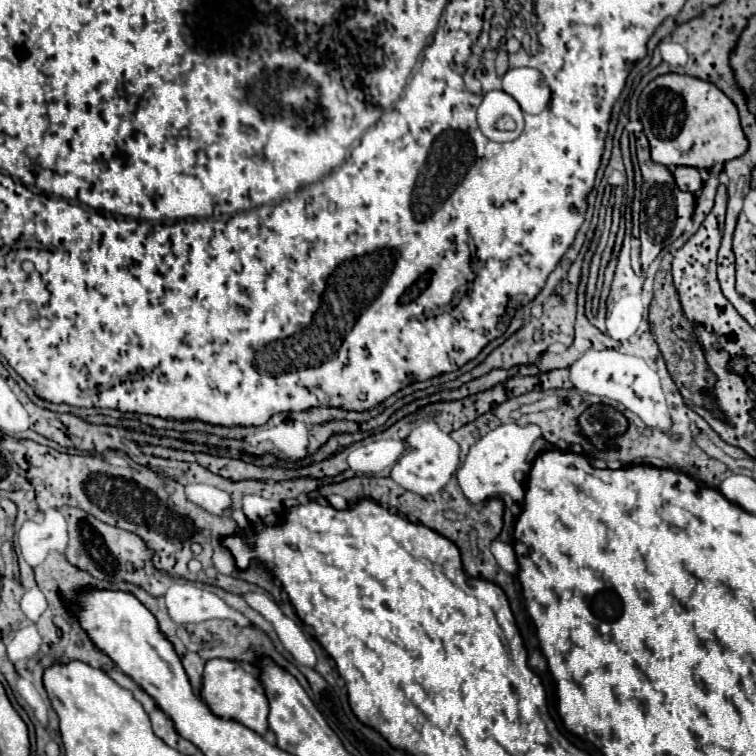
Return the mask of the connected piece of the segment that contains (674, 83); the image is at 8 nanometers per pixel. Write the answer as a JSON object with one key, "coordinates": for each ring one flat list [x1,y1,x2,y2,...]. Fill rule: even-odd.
{"coordinates":[[664,74,652,80,640,94,638,114,650,140,652,160,668,168,692,166,710,170,714,164,740,158,748,150,736,104,710,82,682,74]]}

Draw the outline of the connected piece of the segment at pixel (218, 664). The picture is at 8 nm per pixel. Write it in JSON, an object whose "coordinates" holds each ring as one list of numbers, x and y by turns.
{"coordinates":[[224,658,208,660,206,666,204,666,200,698,220,718,236,720,236,722,248,726,250,730,254,730,258,734,264,734,268,730,268,722,266,722,266,718,268,718,268,700,264,696,264,690,258,682,258,678,252,672,248,672,246,668,242,668,238,662,224,660]]}

